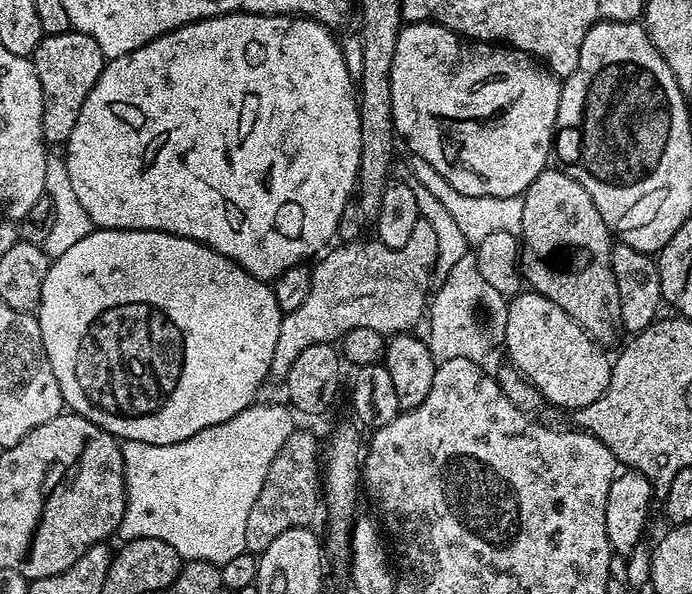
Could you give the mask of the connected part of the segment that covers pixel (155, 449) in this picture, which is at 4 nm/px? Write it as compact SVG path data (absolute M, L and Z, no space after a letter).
M280 404L249 406L234 418L210 426L177 444L123 441L124 493L128 495L128 505L118 529L119 535L124 535L125 541L158 538L174 546L185 561L209 560L214 565L224 566L227 560L245 555L246 518L250 518L250 506L254 506L262 486L268 481L270 462L274 462L278 450L282 450L286 438L294 431L293 413L285 408Z

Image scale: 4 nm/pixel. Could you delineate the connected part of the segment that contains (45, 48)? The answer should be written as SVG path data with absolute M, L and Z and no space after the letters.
M69 30L45 36L33 50L30 59L42 86L42 134L45 145L67 145L74 122L78 122L78 113L82 111L82 102L86 102L86 94L94 90L94 82L104 69L105 54L94 38L85 32Z

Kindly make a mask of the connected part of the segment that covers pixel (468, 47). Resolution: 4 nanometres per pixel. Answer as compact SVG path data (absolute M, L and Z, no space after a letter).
M431 22L405 23L397 36L397 49L394 50L393 66L389 72L389 84L392 91L392 123L395 131L417 152L423 163L430 165L454 190L464 196L518 196L528 191L528 187L549 167L548 155L554 152L554 137L558 131L556 119L560 109L561 81L553 76L543 63L537 62L528 53L511 46L481 46L461 37L459 32L443 28L441 24Z

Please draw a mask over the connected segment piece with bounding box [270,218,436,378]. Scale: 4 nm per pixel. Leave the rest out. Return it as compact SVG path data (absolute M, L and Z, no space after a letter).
M423 218L416 221L412 232L409 234L406 246L401 248L387 248L379 239L371 238L363 242L341 243L333 252L325 251L315 261L316 269L311 269L311 280L308 283L308 292L305 300L293 312L287 313L281 319L277 338L273 344L271 375L280 378L287 377L290 366L302 350L311 344L322 344L337 339L338 334L343 334L355 328L369 328L381 334L396 334L401 330L412 330L416 323L423 321L426 316L426 305L430 299L430 273L435 262L436 239L434 226Z

